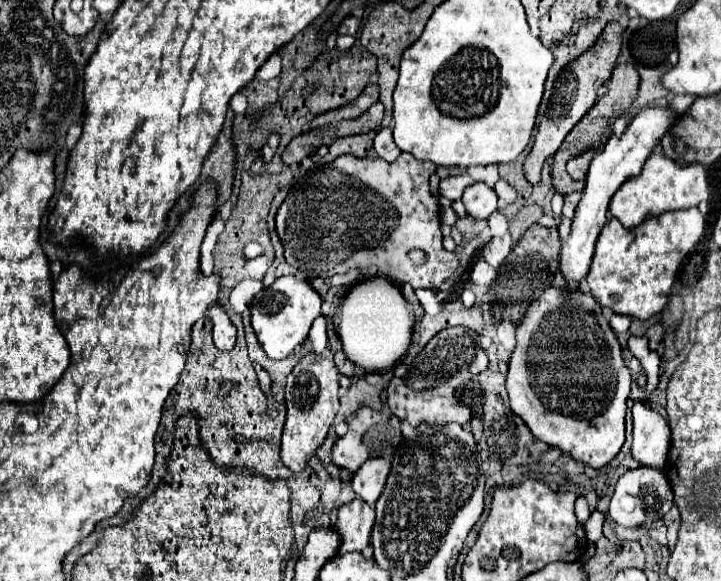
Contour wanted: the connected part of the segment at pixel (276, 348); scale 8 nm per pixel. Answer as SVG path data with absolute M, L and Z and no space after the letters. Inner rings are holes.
M301 275L279 277L269 287L263 287L249 305L251 327L271 359L285 359L309 335L311 323L321 315L321 297Z

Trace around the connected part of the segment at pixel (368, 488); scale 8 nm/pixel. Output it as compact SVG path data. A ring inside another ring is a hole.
M373 457L371 461L365 461L359 467L359 471L353 473L353 479L351 479L351 487L357 493L357 497L369 505L375 505L377 497L385 487L389 467L391 463L385 457Z

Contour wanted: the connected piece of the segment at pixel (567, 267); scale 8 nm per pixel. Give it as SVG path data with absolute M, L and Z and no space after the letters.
M647 107L641 109L631 123L627 125L627 129L623 131L623 135L613 135L603 153L595 155L595 159L589 165L587 171L587 179L585 179L585 189L583 189L583 197L575 209L575 217L573 217L573 227L571 227L571 235L567 239L567 243L561 249L561 275L565 279L565 291L575 291L579 287L579 281L583 277L587 277L589 267L591 267L591 259L595 253L595 241L603 229L603 225L607 223L607 209L609 209L609 201L615 195L615 191L631 177L637 177L645 165L645 161L649 159L649 155L653 153L653 149L657 147L657 143L661 141L661 137L677 123L681 115L671 111L669 107Z

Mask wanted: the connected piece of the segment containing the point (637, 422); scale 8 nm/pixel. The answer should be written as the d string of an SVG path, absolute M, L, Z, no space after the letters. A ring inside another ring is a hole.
M641 401L633 403L633 445L631 455L641 467L663 469L669 451L669 425Z

